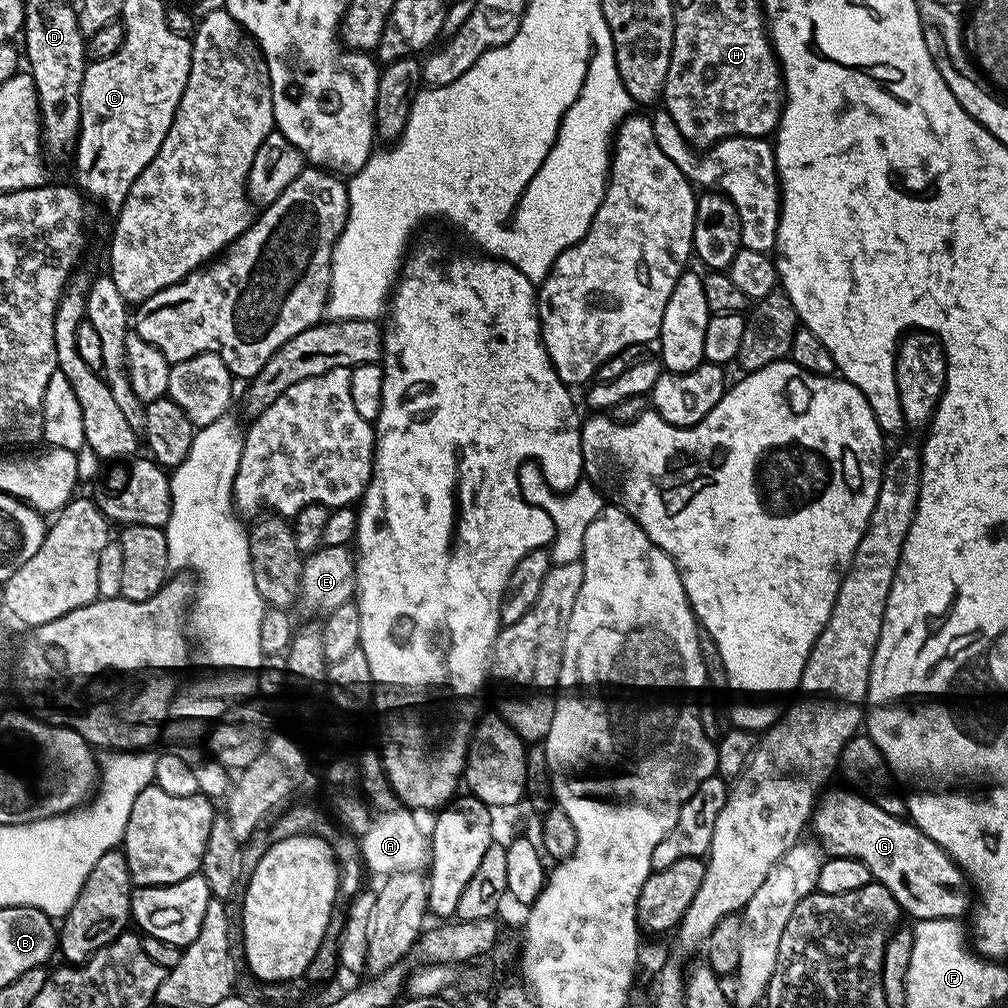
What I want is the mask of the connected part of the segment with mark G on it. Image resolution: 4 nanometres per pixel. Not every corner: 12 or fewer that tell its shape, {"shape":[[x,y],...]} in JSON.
{"shape":[[821,795],[811,835],[913,921],[969,911],[968,878],[911,819]]}

